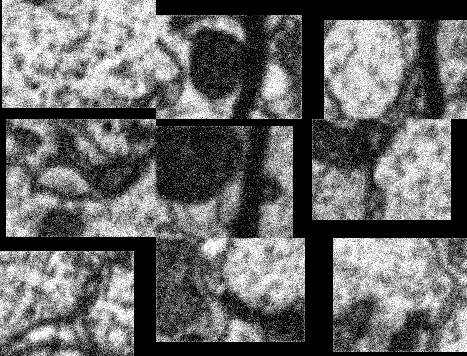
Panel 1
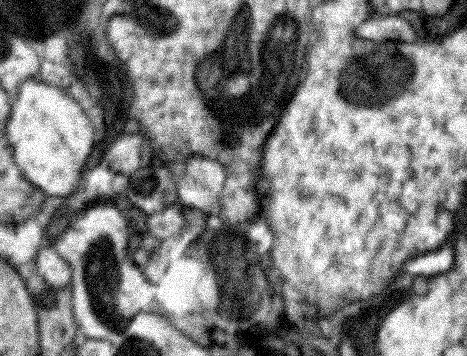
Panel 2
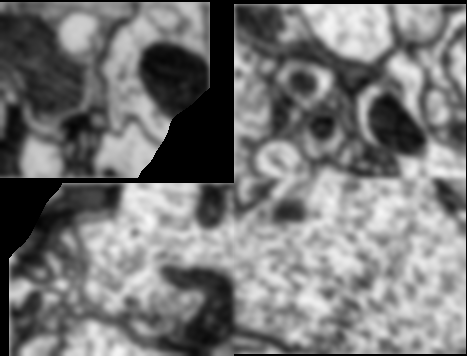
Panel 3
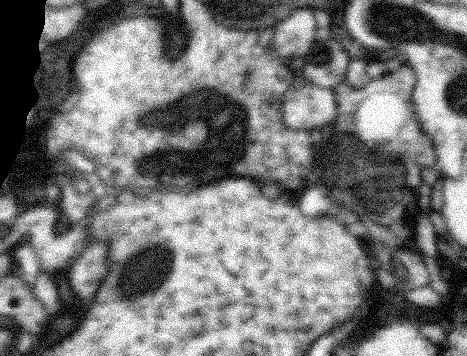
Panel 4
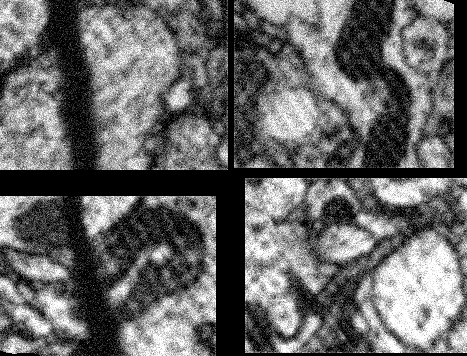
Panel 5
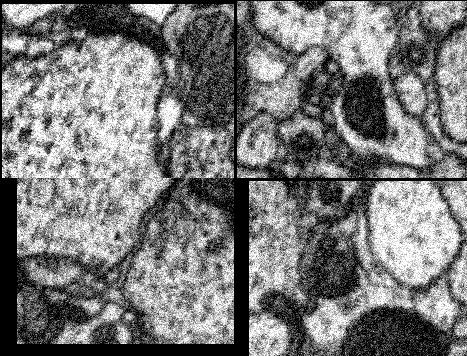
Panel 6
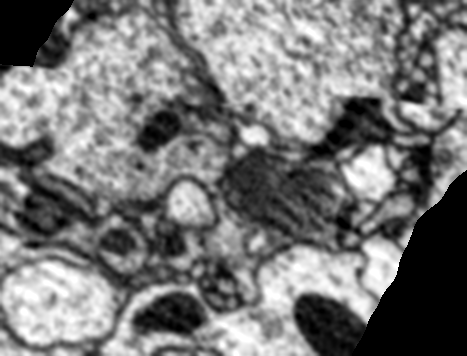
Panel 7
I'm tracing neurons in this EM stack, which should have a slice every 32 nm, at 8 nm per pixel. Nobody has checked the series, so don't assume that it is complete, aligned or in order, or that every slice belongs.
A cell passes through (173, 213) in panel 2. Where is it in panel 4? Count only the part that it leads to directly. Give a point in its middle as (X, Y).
(357, 76)

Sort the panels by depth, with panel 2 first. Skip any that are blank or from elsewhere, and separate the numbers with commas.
2, 5, 4, 1, 3, 6, 7

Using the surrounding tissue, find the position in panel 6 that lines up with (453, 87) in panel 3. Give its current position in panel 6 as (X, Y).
(437, 99)

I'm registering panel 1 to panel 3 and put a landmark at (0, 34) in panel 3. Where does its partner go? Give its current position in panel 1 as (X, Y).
(180, 239)

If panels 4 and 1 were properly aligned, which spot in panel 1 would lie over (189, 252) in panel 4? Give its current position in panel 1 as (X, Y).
(10, 16)

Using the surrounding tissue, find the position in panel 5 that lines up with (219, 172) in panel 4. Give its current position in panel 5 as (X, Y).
(135, 218)

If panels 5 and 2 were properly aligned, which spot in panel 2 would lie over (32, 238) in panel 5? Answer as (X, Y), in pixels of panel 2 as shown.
(391, 58)

